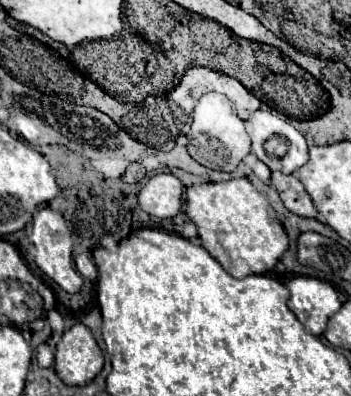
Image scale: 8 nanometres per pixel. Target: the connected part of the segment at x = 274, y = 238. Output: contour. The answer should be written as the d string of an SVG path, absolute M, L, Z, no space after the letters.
M232 179L186 189L186 215L196 223L200 245L232 275L268 273L288 249L288 235L266 197L248 181Z

